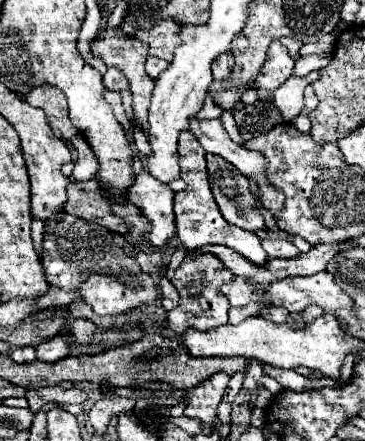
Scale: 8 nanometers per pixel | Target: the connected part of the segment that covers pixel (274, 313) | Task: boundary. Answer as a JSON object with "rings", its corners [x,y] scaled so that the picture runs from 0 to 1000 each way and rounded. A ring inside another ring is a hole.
{"rings":[[[734,694],[734,698],[718,703],[718,717],[745,726],[745,730],[784,730],[795,707],[784,698],[773,698],[773,694]]]}

